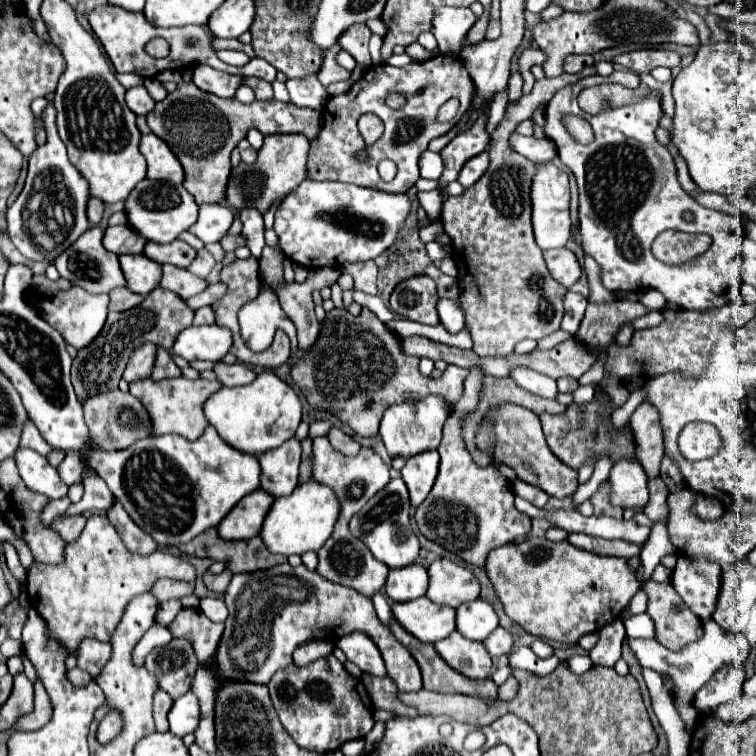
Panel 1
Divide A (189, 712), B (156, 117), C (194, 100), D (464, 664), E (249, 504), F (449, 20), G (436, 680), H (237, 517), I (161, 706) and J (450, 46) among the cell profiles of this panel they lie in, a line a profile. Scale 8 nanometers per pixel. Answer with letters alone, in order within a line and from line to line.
A
B C
D
E H
F J
G
I

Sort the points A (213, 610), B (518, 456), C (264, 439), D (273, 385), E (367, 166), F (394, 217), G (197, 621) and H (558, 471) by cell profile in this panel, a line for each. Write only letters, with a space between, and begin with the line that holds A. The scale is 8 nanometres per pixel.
A
B H
C D
E
F
G

